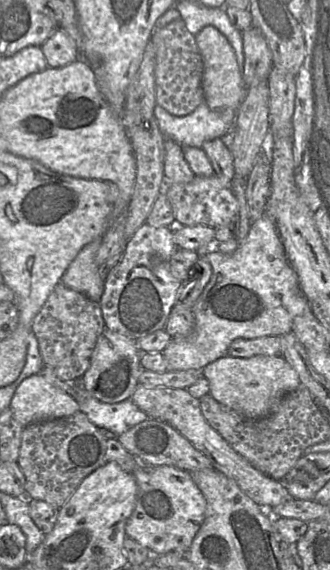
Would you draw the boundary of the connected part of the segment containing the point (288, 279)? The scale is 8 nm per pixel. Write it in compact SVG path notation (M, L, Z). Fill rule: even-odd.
M266 213L250 225L247 237L238 244L232 254L207 249L203 251L203 256L211 265L212 275L192 308L195 317L193 332L187 337L172 338L162 351L168 371L202 370L208 364L227 355L228 348L235 339L282 336L292 332L294 319L311 310L300 288L298 276L287 259L275 223Z

